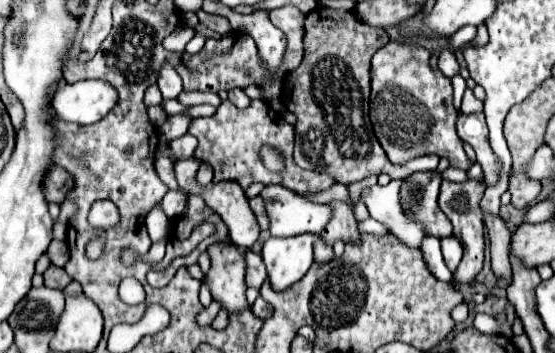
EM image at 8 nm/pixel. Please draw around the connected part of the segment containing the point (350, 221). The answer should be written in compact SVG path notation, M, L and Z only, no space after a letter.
M333 200L331 202L331 210L333 210L333 218L329 220L327 228L323 230L323 238L327 244L333 246L335 240L343 240L343 242L353 242L359 240L359 232L357 232L357 220L353 214L353 200Z

